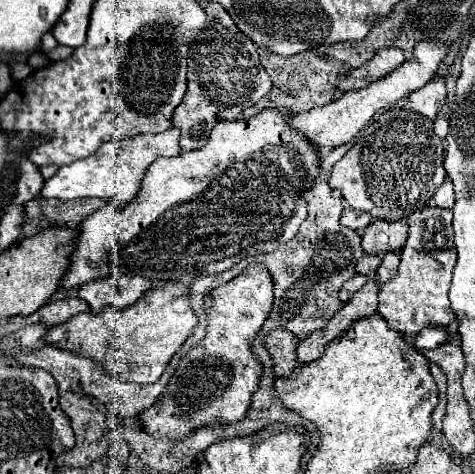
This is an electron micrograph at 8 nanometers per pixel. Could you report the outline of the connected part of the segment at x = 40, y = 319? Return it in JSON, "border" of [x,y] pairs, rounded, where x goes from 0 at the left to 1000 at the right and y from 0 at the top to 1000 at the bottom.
{"border":[[[135,627],[135,631],[118,631],[93,648],[84,648],[72,665],[55,669],[55,681],[93,681],[97,690],[109,686],[126,686],[135,677],[143,677],[152,665],[189,656],[189,648],[181,648],[181,635],[168,627]]]}

